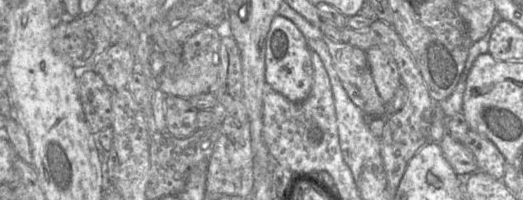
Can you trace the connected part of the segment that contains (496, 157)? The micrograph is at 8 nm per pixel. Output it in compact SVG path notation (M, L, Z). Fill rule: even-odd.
M469 130L460 142L473 153L478 167L477 171L483 171L502 180L506 161L491 140L476 131Z

